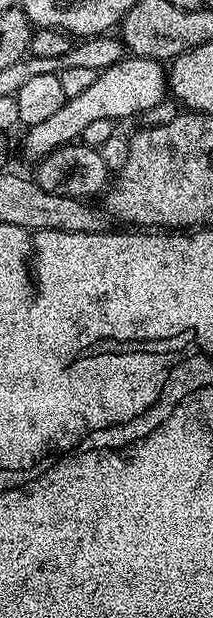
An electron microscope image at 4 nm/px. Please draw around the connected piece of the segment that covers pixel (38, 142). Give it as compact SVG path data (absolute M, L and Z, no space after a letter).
M122 58L116 64L100 71L94 85L90 85L90 89L78 93L78 97L65 99L62 109L58 109L54 117L42 121L42 125L27 128L23 132L25 134L24 151L32 158L32 161L39 161L59 147L75 144L83 136L86 125L91 125L99 119L135 120L146 109L154 109L154 105L158 105L158 101L165 98L166 71L161 60Z

